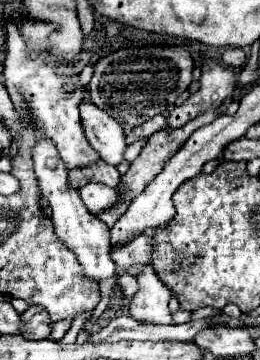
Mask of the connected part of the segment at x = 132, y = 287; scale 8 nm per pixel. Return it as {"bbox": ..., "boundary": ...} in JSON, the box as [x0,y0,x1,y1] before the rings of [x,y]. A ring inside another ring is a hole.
{"bbox":[118,271,138,315],"boundary":[[[124,271],[124,273],[118,277],[118,283],[122,285],[122,291],[124,291],[124,309],[122,309],[122,313],[124,313],[124,315],[130,315],[128,305],[130,305],[130,299],[138,293],[138,281],[136,281],[128,271]]]}

